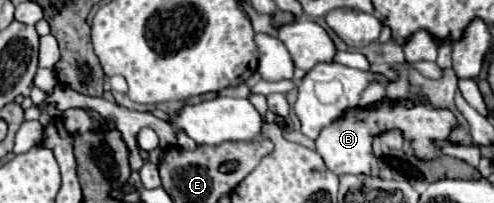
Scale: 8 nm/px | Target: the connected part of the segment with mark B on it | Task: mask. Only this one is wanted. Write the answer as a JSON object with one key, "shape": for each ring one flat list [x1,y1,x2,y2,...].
{"shape":[[383,101,379,103,369,115,365,115,363,119,359,117,339,117,337,121,333,121,327,129,323,129,323,133,319,135,317,143,317,153,323,157,325,165,335,173,335,175,343,175,343,173,369,173,375,155,371,151,371,141,375,135,389,131,389,129,401,129,405,139,409,139,413,143,413,151,417,157,439,157,441,153,431,145,433,139,443,139,447,141,447,135,451,131,451,127,455,127,455,115,447,109,435,109,435,107,427,107,427,105,415,105,411,109,407,109,403,105,403,101]]}

